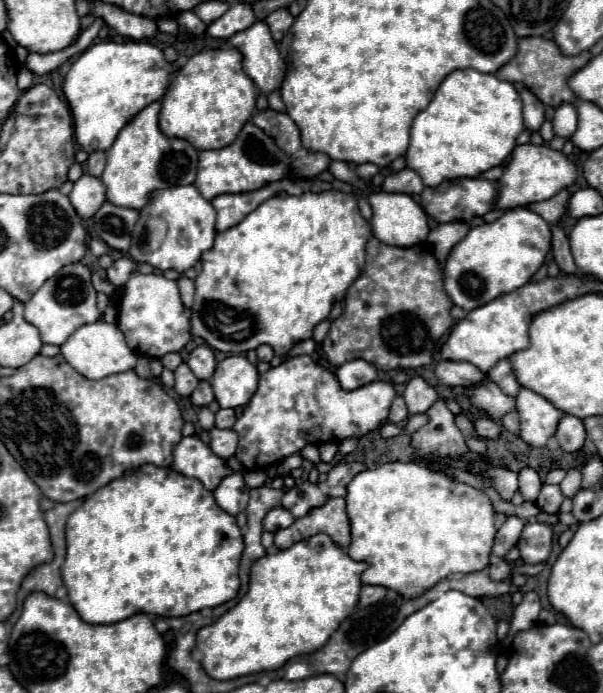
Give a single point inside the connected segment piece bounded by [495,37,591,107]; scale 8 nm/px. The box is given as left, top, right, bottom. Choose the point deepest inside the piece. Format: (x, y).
(538, 64)

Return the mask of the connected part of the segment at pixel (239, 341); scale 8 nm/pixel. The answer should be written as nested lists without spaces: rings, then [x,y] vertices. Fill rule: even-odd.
[[[327,191],[327,193],[305,193],[301,197],[271,197],[267,201],[263,201],[263,205],[259,205],[255,211],[251,211],[239,225],[217,233],[215,237],[215,245],[213,249],[209,249],[207,253],[203,253],[203,269],[195,279],[195,303],[191,307],[191,333],[205,339],[209,347],[215,347],[217,351],[223,353],[247,353],[251,349],[257,349],[259,345],[267,343],[275,349],[277,355],[285,355],[291,345],[295,345],[297,341],[309,339],[313,333],[313,327],[317,323],[321,323],[323,319],[329,317],[331,305],[339,299],[345,297],[347,287],[351,285],[351,281],[355,277],[359,277],[361,269],[363,269],[363,257],[365,257],[365,243],[367,237],[371,237],[371,227],[369,223],[361,217],[357,201],[351,195],[345,195],[341,191]]]

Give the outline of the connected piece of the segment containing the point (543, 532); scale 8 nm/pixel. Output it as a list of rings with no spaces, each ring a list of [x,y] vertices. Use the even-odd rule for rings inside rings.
[[[537,521],[527,523],[517,543],[521,559],[529,565],[543,563],[551,553],[551,541],[553,541],[553,531],[549,525]]]

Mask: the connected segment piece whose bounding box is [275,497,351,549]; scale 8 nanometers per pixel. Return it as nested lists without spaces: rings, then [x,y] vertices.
[[[331,497],[325,505],[315,507],[305,517],[295,519],[295,523],[287,529],[279,529],[275,533],[275,547],[287,549],[297,541],[309,539],[317,533],[325,533],[331,537],[333,543],[339,547],[347,547],[351,543],[349,533],[349,519],[345,513],[345,499]]]

